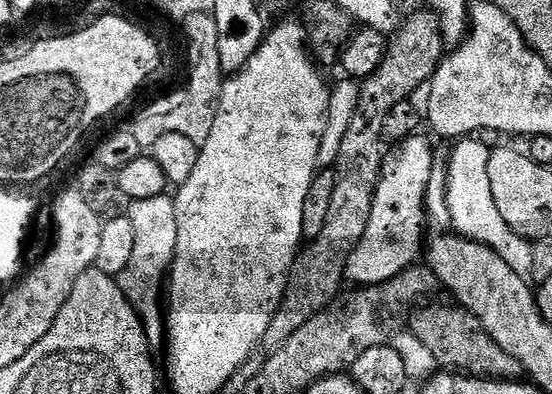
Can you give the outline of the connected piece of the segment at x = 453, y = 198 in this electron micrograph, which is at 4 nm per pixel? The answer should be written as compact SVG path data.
M459 140L454 143L451 163L447 166L447 210L451 213L450 229L461 238L468 238L477 244L485 244L497 252L499 236L509 229L493 198L493 188L489 186L489 160L492 147L479 140Z

